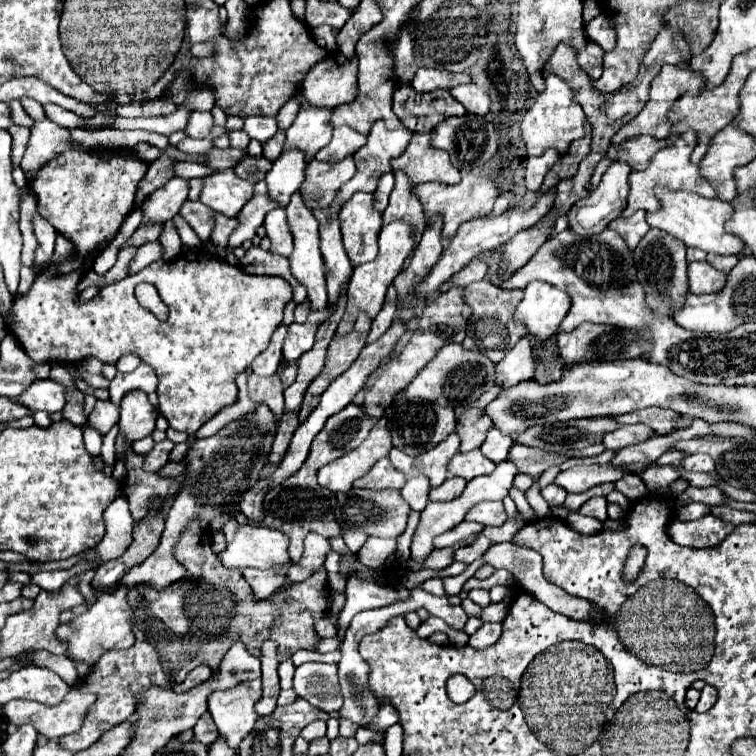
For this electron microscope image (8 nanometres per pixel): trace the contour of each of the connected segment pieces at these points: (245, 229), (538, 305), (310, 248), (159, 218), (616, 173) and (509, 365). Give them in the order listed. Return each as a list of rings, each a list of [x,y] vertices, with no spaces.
[[[257,182],[255,184],[255,192],[253,198],[245,204],[245,208],[239,212],[237,220],[239,220],[239,228],[231,234],[229,238],[229,248],[235,250],[239,248],[245,240],[251,240],[257,232],[257,228],[263,224],[263,218],[269,210],[277,208],[277,204],[269,198],[267,194],[267,184],[265,182]]]
[[[535,280],[525,288],[525,296],[515,310],[515,322],[525,324],[531,334],[545,340],[557,332],[569,308],[571,298],[563,290]]]
[[[295,192],[291,196],[291,202],[287,204],[285,210],[287,210],[287,222],[291,226],[293,240],[295,240],[295,250],[289,256],[291,272],[307,288],[307,296],[309,296],[309,302],[311,302],[311,312],[321,312],[329,306],[329,300],[327,300],[327,288],[325,288],[325,262],[323,262],[321,250],[319,250],[319,222],[313,216],[313,212],[303,204],[299,192]]]
[[[171,178],[163,188],[155,190],[141,206],[143,222],[167,222],[171,220],[183,206],[189,194],[189,180]]]
[[[613,162],[599,186],[569,210],[569,228],[577,234],[599,234],[611,220],[621,216],[629,194],[629,174],[629,164]]]
[[[521,338],[515,348],[511,348],[501,362],[495,364],[497,384],[503,388],[515,386],[523,380],[531,380],[535,374],[535,356],[527,338]]]

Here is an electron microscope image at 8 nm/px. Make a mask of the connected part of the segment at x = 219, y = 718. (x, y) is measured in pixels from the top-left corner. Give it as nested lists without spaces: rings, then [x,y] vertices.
[[[261,680],[237,684],[229,690],[215,690],[209,696],[209,712],[221,736],[227,738],[233,750],[251,732],[255,720],[255,704],[261,700]]]

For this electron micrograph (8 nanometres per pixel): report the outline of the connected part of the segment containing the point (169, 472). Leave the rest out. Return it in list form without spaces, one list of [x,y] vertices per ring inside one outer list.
[[[169,461],[158,473],[165,477],[176,477],[186,472],[187,467],[184,461],[171,462]]]

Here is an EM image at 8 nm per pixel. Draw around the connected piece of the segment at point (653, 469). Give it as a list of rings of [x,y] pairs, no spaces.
[[[651,464],[643,474],[641,474],[645,486],[649,488],[649,492],[655,492],[659,488],[667,488],[673,480],[679,478],[679,474],[673,470],[673,466],[657,466]]]

